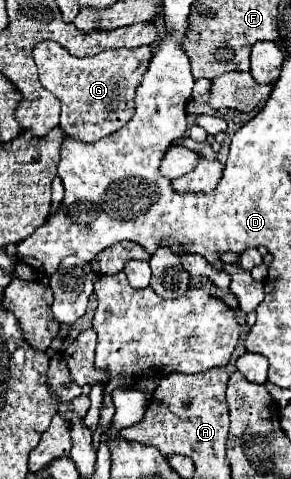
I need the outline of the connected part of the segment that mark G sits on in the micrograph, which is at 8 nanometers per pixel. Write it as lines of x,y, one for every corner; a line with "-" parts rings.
43,41
33,49
33,59
39,69
41,85
61,101
61,123
65,135
93,143
121,129
133,117
133,97
141,75
153,57
151,45
133,49
109,49
93,57
73,57
59,43

